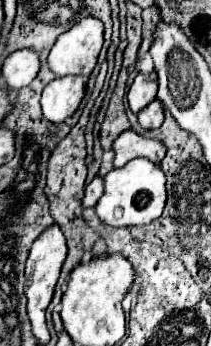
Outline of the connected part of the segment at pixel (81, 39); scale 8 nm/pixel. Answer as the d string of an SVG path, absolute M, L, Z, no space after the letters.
M96 17L78 21L70 31L62 33L48 53L48 67L56 77L84 75L88 77L102 49L104 25Z

